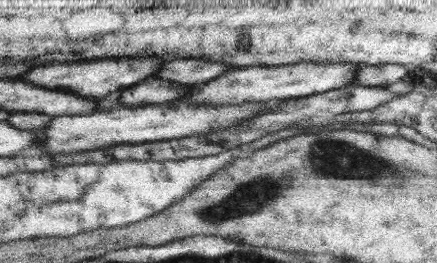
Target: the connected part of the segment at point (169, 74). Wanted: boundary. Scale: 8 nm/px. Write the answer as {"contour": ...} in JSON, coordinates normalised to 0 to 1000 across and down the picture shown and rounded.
{"contour":[[[407,221],[407,228],[398,228],[398,236],[378,236],[352,285],[371,304],[391,304],[407,319],[444,319],[446,327],[455,327],[503,289],[522,262],[535,259],[531,259],[531,251],[522,259],[517,243],[503,243],[503,236],[471,236],[471,228],[439,228],[439,221],[421,221],[421,228],[416,228],[416,221]]]}

